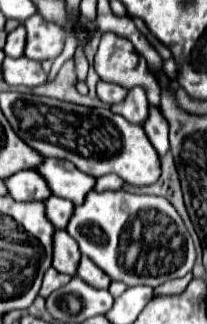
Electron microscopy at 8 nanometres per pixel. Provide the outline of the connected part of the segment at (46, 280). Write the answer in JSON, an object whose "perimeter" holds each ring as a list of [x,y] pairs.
{"perimeter":[[[49,269],[49,273],[45,273],[45,277],[43,277],[43,287],[41,287],[41,291],[39,291],[39,295],[41,297],[49,297],[49,293],[53,293],[55,289],[59,289],[59,287],[63,287],[65,283],[69,283],[69,275],[63,275],[63,273],[59,273],[57,269]]]}

